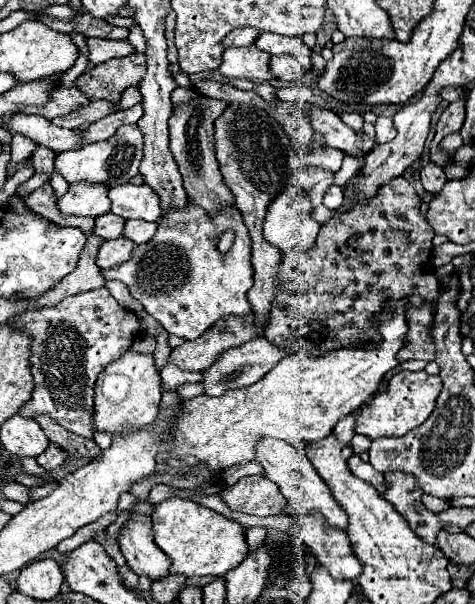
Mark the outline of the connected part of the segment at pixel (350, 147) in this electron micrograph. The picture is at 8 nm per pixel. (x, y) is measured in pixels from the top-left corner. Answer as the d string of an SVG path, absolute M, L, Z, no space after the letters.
M305 104L307 114L311 116L311 126L315 132L319 132L325 138L327 146L339 148L347 154L367 154L375 144L369 140L369 136L357 136L355 130L345 126L341 118L335 112L329 112L325 108L319 108L315 104Z

